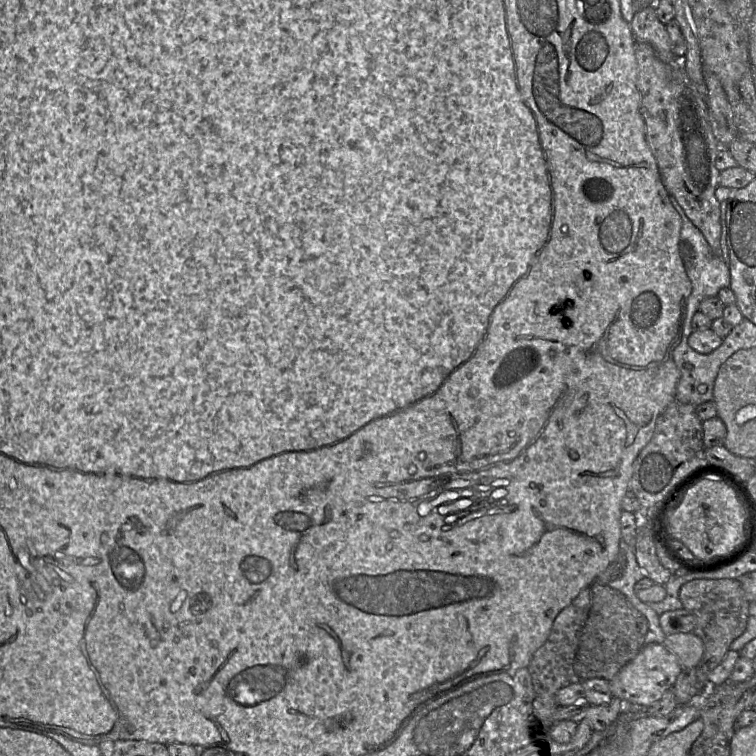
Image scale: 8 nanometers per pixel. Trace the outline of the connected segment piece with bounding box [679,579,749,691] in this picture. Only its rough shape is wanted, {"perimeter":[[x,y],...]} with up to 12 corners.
{"perimeter":[[695,579],[679,599],[703,641],[708,674],[745,630],[749,602],[737,579]]}

